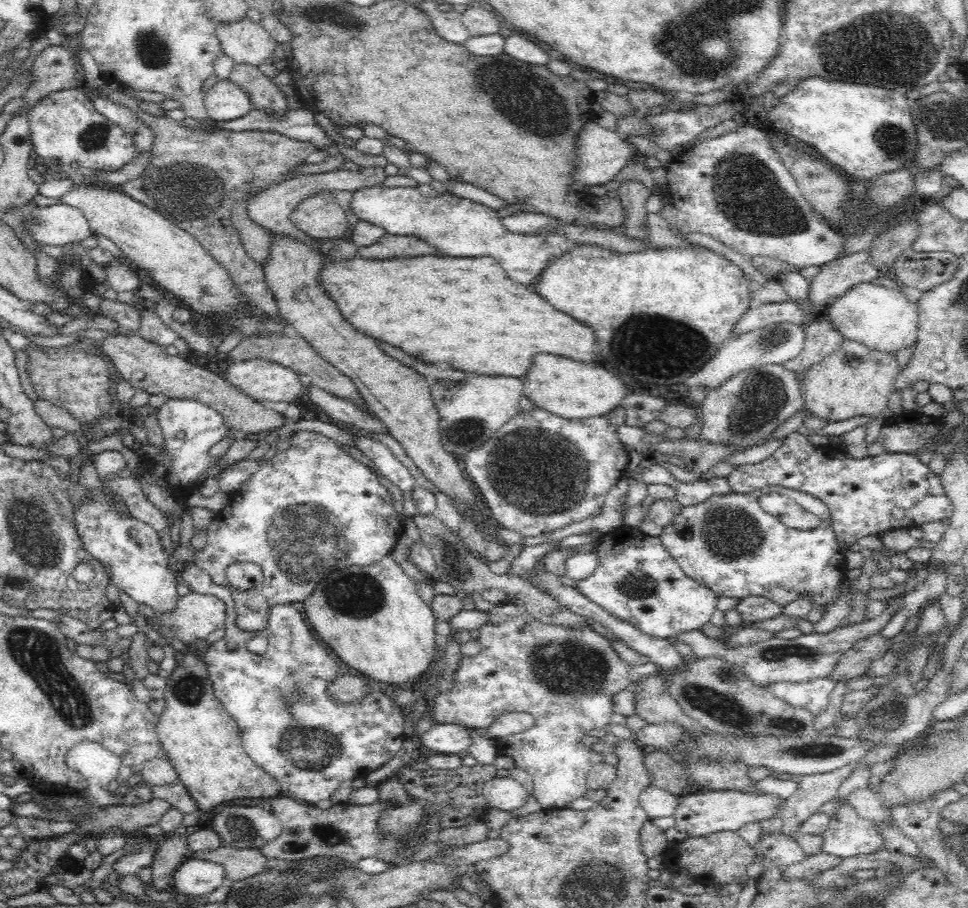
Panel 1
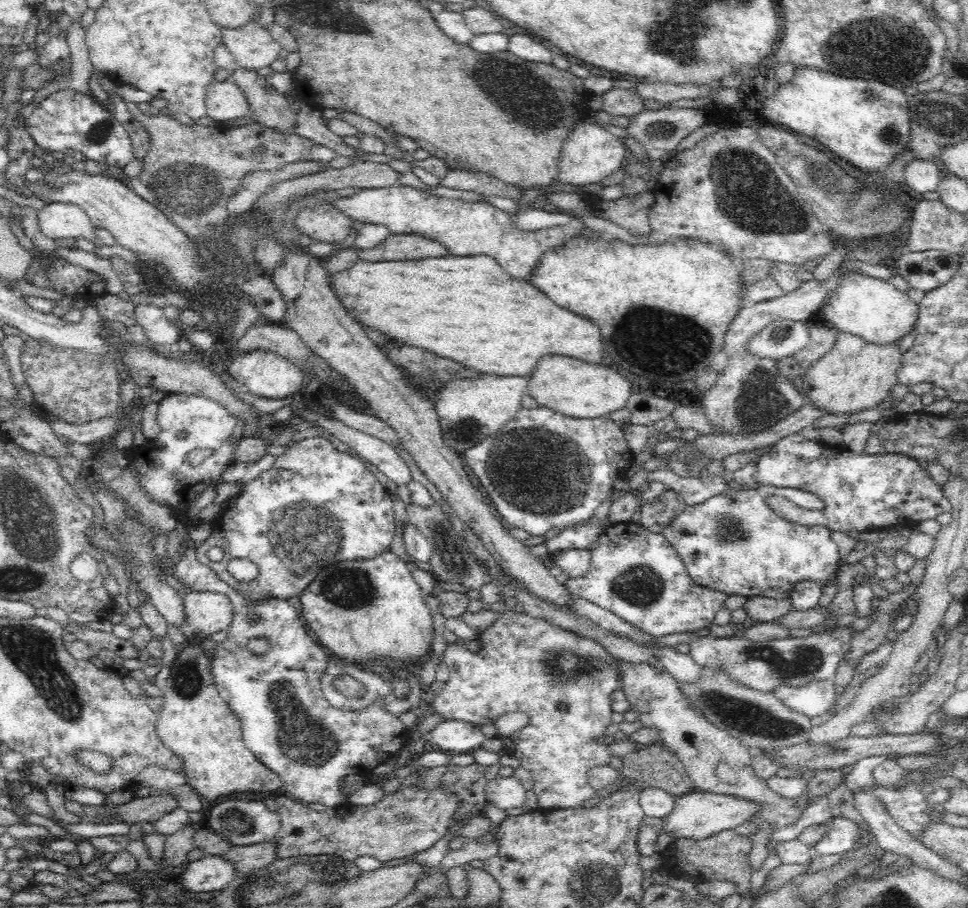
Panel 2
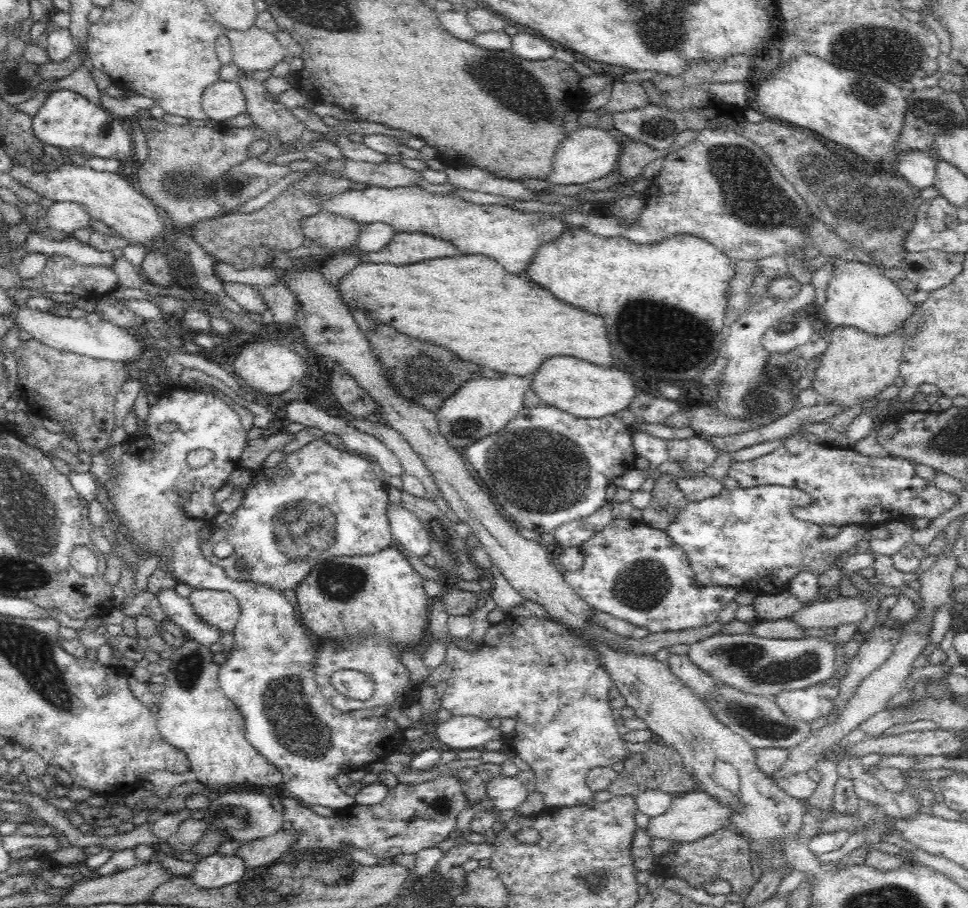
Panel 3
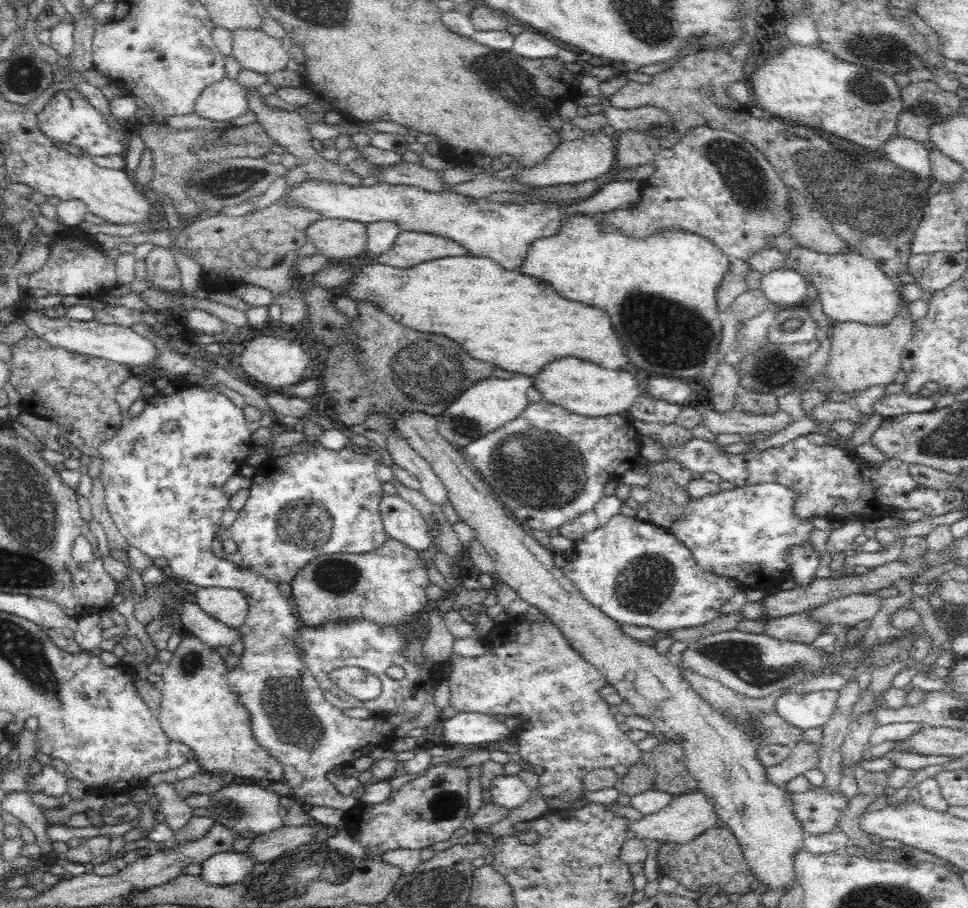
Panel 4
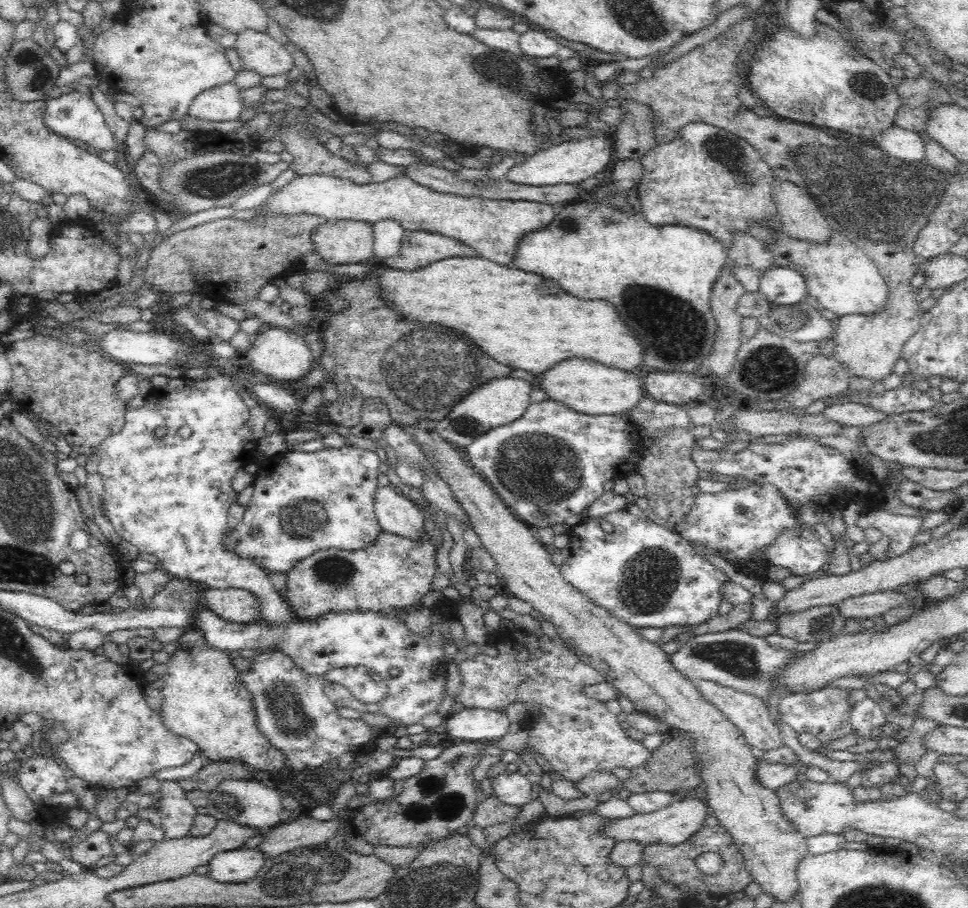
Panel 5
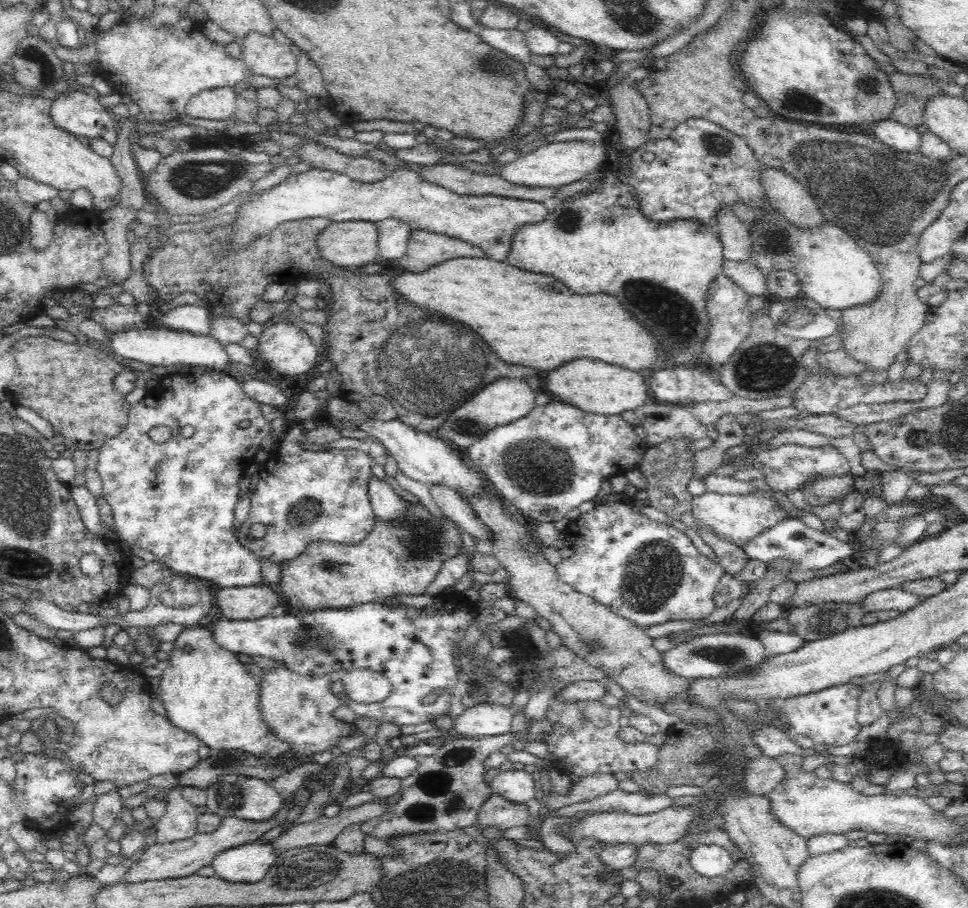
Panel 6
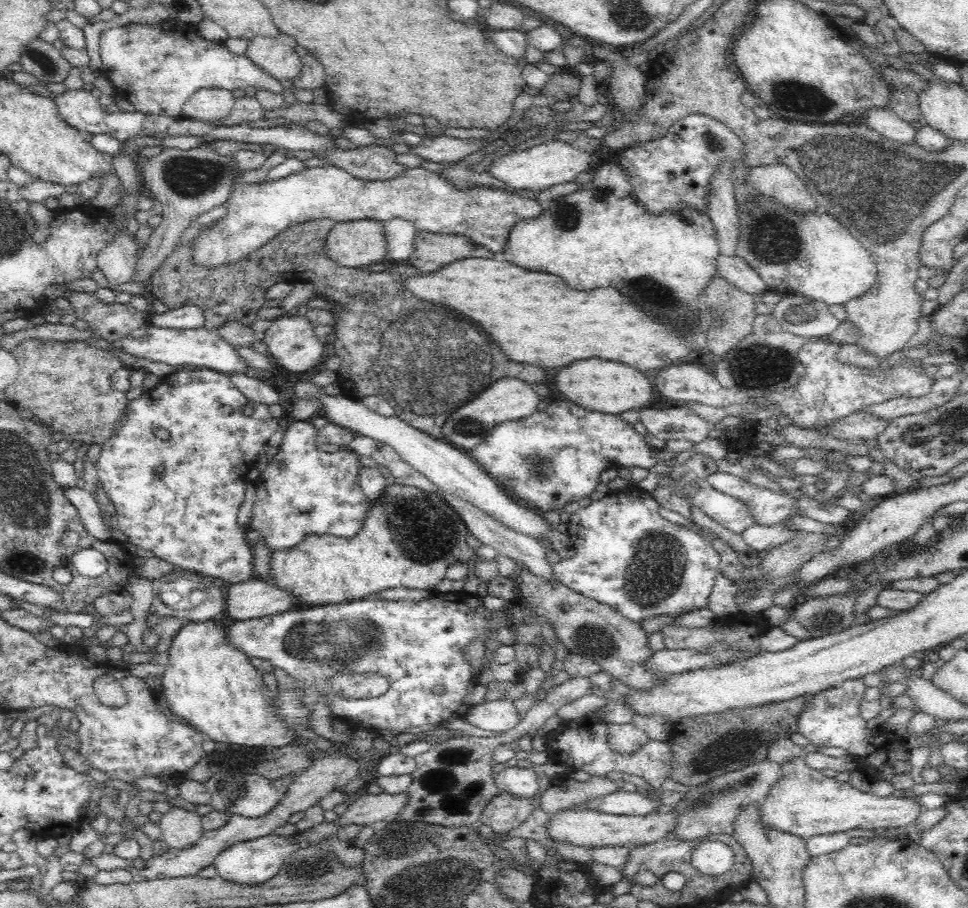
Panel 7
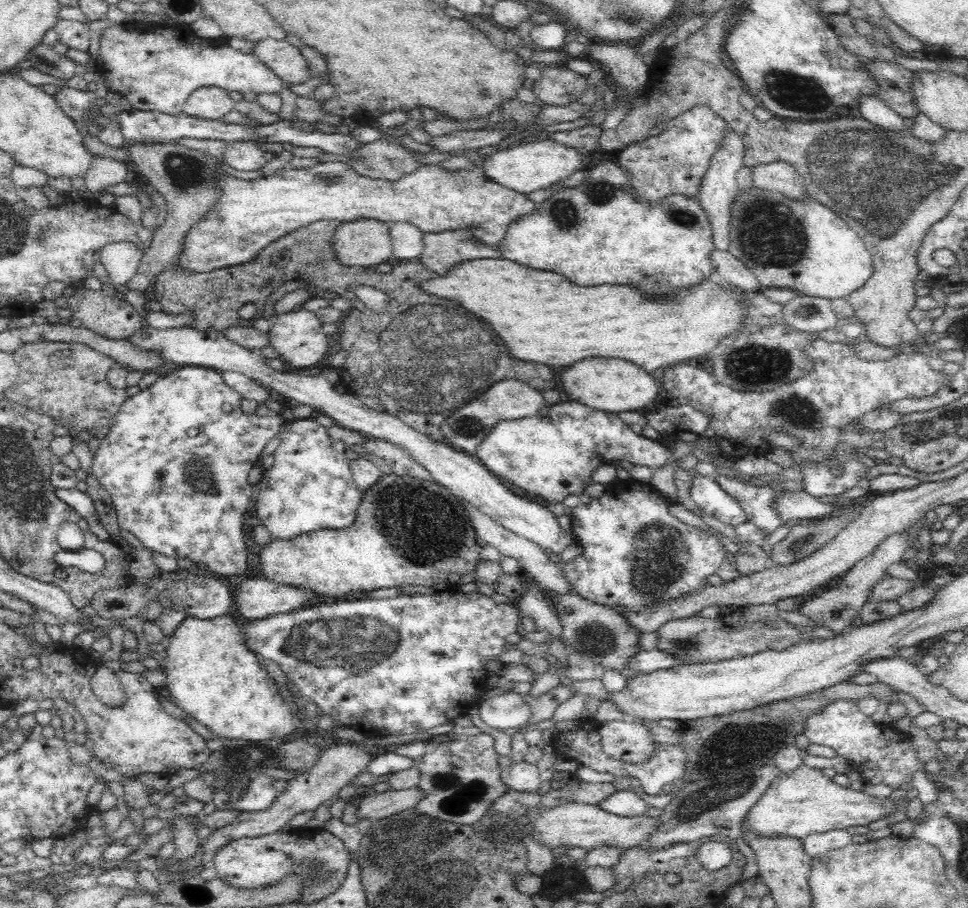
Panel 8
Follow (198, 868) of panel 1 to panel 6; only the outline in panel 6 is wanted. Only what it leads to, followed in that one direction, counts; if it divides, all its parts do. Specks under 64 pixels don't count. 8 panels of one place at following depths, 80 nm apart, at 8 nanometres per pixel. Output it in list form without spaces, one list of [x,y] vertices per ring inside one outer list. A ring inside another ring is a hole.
[[[255,841],[224,850],[211,866],[216,877],[228,882],[258,882],[269,873],[282,853],[274,849],[272,842]]]

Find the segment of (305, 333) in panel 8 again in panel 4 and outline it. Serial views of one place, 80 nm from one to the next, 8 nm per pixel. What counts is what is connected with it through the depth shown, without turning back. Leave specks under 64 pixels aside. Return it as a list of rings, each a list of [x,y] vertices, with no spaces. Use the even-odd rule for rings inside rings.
[[[278,329],[275,335],[258,336],[248,342],[237,364],[242,374],[251,377],[250,380],[256,380],[256,383],[276,390],[284,386],[300,384],[309,366],[309,359],[298,342],[291,340],[284,329]]]

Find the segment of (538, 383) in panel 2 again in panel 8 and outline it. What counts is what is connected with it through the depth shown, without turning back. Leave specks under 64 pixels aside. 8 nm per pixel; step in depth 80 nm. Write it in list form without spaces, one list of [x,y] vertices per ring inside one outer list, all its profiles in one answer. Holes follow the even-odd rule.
[[[586,358],[572,366],[568,366],[560,374],[560,384],[564,394],[568,394],[573,401],[581,402],[590,408],[617,413],[628,410],[645,408],[654,402],[658,396],[656,380],[644,372],[640,366],[626,362],[622,358]]]

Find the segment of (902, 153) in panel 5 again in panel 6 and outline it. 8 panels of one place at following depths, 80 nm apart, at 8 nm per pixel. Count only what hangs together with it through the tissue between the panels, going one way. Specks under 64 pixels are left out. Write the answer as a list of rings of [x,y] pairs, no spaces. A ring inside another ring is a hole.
[[[892,117],[876,120],[871,126],[870,132],[888,144],[890,148],[895,148],[900,152],[920,151],[920,133],[915,128],[900,124]]]

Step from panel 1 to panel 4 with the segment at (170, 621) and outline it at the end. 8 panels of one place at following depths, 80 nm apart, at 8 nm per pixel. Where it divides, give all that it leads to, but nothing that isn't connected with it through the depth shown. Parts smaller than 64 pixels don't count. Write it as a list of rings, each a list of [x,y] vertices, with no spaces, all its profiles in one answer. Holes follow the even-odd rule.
[[[199,587],[194,601],[212,618],[236,629],[245,623],[249,611],[247,596],[234,588]]]

